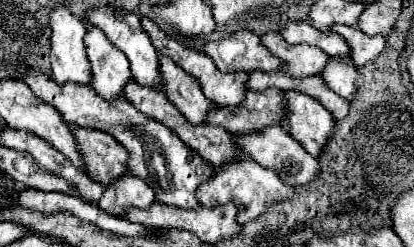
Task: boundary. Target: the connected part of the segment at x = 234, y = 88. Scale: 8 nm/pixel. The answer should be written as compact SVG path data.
M147 17L141 19L141 27L143 27L143 31L145 31L147 35L151 35L151 43L153 43L153 47L155 47L159 53L171 57L179 67L183 67L189 75L193 75L193 77L199 81L201 91L203 91L203 95L205 95L209 101L213 101L213 103L217 103L217 105L221 105L221 107L235 107L235 105L241 105L241 103L243 103L243 99L245 99L245 83L247 83L247 75L245 75L245 73L221 73L221 71L215 67L215 63L213 63L205 53L187 49L187 47L181 45L179 41L171 39L165 31L161 31L161 29L159 29L151 19L147 19Z

